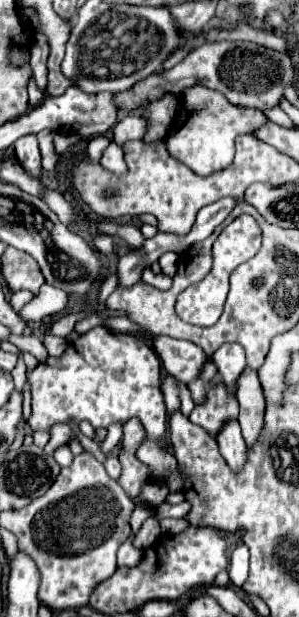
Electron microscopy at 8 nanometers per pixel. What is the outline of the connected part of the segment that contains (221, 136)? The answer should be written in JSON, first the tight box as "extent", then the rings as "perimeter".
{"extent":[165,85,267,177],"perimeter":[[[193,85],[193,89],[181,91],[181,111],[175,125],[165,137],[167,151],[173,159],[187,165],[193,173],[207,177],[215,171],[225,169],[233,161],[235,137],[243,133],[255,133],[265,125],[267,115],[259,109],[245,109],[229,103],[221,93],[205,89],[203,85]]]}

